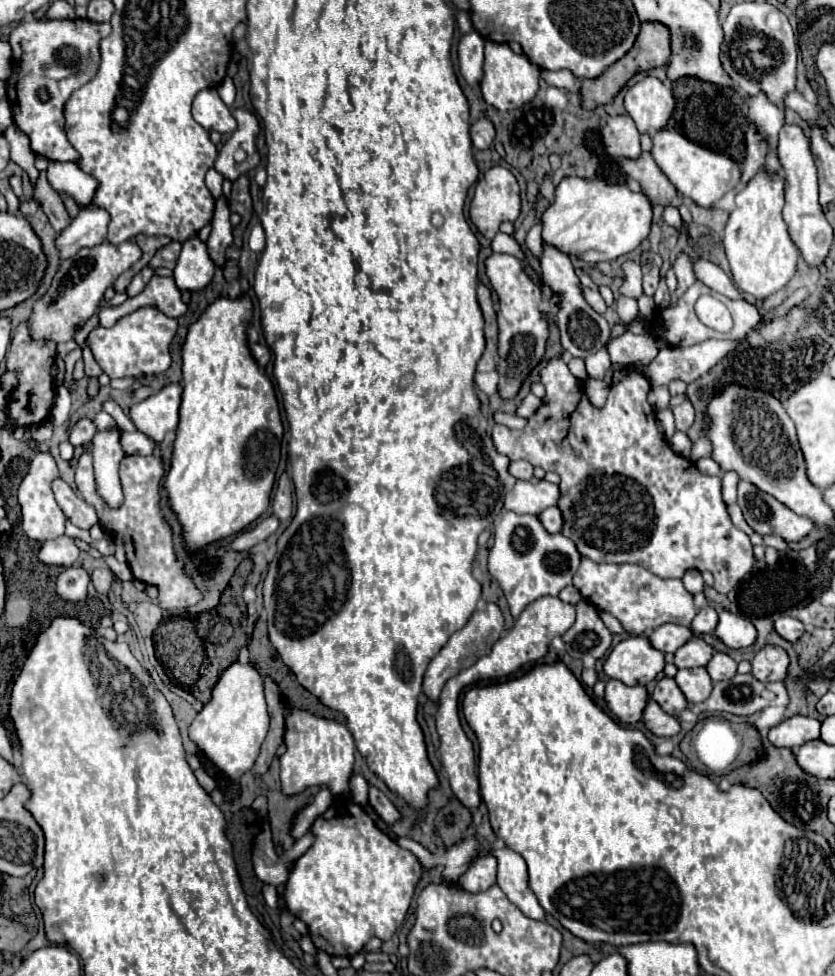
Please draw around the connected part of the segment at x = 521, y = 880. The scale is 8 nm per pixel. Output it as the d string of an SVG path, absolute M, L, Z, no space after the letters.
M509 848L489 850L489 854L497 858L497 886L507 894L513 904L523 910L523 914L535 920L543 920L545 910L541 908L533 890L527 884L525 860Z

